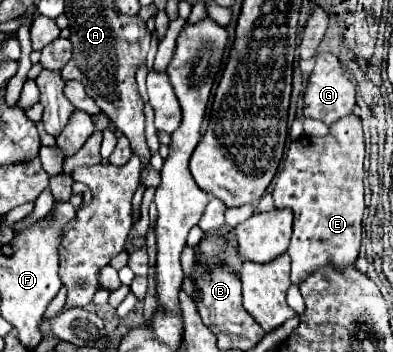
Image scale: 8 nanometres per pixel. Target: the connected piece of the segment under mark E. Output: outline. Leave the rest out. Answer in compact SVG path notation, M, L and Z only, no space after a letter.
M350 113L340 121L330 125L330 133L324 137L300 137L288 147L284 165L274 183L274 203L276 207L288 207L294 211L294 233L288 247L292 259L292 285L300 285L320 267L336 267L338 271L356 263L360 253L362 237L362 217L364 217L364 131L360 117Z

